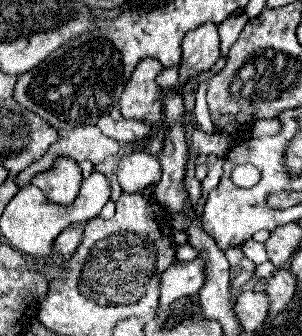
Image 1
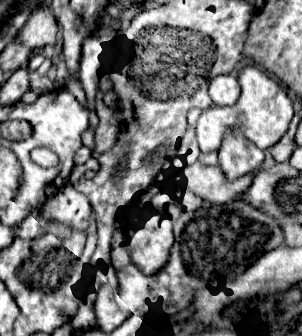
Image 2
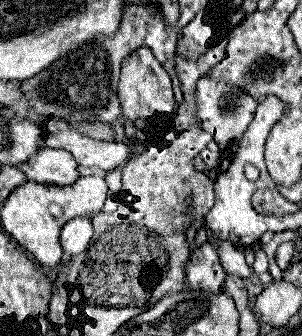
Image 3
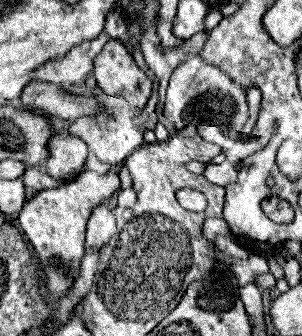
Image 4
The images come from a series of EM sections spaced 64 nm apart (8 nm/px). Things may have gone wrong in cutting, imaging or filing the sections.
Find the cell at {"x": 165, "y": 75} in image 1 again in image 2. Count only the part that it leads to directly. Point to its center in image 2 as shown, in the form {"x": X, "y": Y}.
{"x": 119, "y": 256}

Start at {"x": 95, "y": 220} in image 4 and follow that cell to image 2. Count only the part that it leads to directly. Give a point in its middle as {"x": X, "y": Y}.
{"x": 224, "y": 90}

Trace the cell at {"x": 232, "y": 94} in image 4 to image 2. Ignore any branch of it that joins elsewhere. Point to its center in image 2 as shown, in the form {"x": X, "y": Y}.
{"x": 68, "y": 205}

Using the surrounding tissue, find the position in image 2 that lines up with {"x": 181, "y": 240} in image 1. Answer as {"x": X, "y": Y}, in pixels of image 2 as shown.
{"x": 111, "y": 95}

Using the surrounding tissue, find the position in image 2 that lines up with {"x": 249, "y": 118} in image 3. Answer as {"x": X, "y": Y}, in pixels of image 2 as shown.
{"x": 47, "y": 207}

